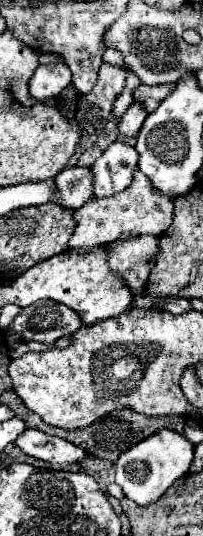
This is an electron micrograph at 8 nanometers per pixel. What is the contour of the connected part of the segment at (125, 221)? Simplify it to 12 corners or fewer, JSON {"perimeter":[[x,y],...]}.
{"perimeter":[[136,171],[132,185],[76,211],[70,249],[122,233],[162,235],[172,201]]}

